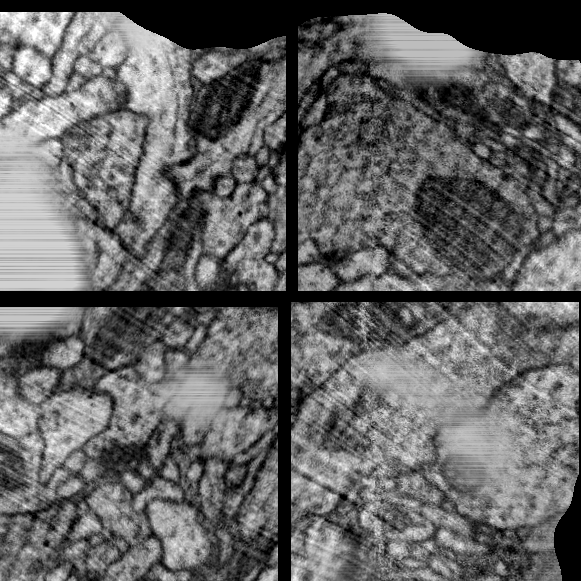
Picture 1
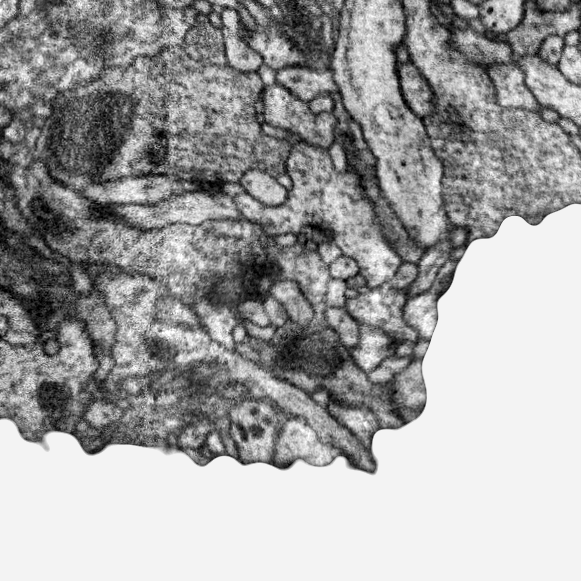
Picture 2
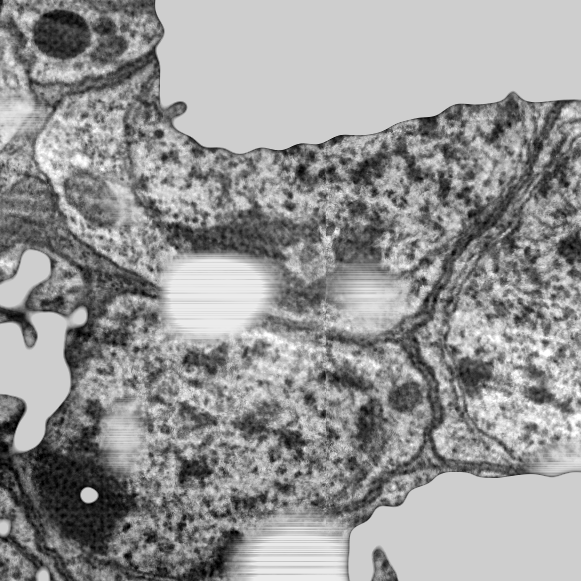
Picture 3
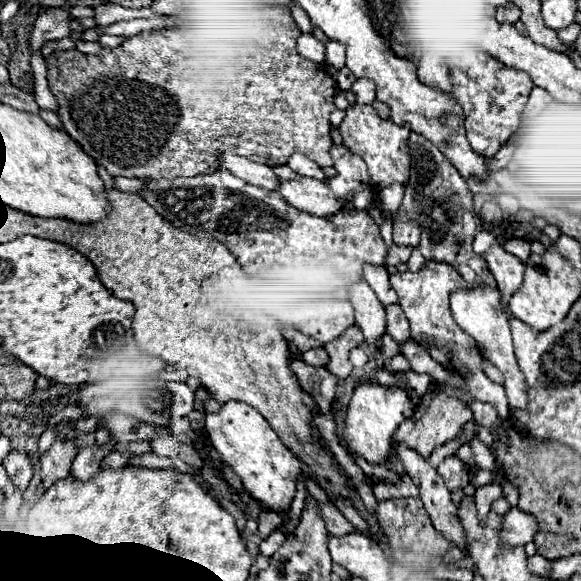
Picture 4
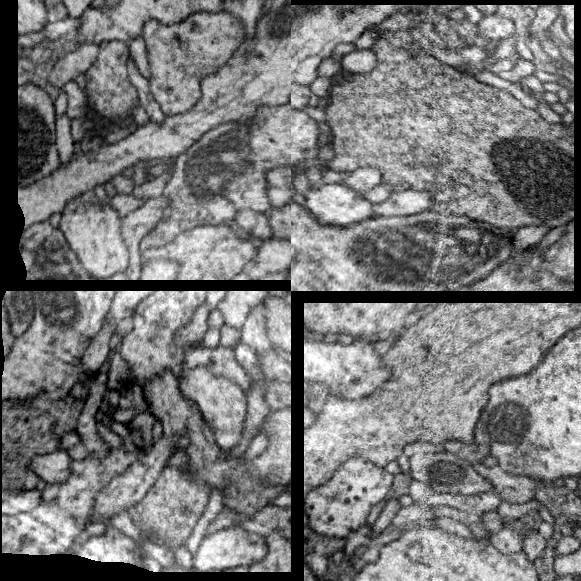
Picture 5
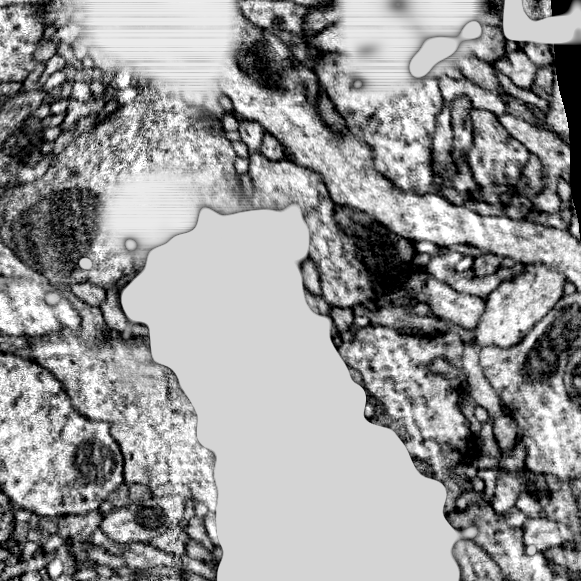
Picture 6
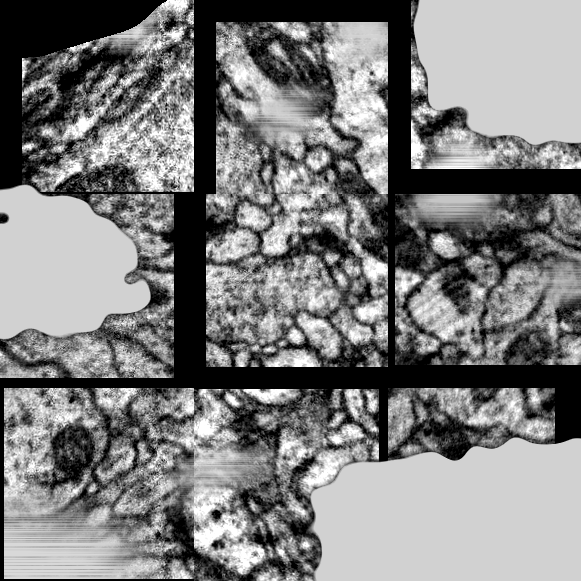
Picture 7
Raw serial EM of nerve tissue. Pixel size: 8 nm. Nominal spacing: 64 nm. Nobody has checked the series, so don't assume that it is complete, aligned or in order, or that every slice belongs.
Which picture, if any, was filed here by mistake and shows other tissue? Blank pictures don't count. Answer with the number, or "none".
3

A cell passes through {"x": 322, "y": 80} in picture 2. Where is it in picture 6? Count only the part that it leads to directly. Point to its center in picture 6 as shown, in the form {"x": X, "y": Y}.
{"x": 251, "y": 133}

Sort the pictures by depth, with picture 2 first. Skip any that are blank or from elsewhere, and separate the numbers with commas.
2, 7, 1, 4, 5, 6

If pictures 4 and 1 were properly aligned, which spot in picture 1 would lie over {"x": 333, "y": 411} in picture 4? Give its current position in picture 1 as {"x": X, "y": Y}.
{"x": 213, "y": 531}

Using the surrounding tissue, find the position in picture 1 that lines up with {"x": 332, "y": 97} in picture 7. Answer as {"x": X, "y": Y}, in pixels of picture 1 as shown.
{"x": 193, "y": 127}

